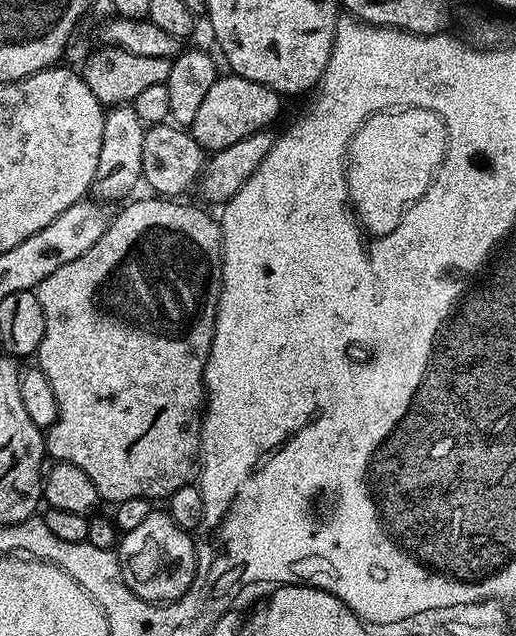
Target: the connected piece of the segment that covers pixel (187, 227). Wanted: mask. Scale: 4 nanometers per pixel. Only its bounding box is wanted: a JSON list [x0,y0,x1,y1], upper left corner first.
[37,196,223,504]

